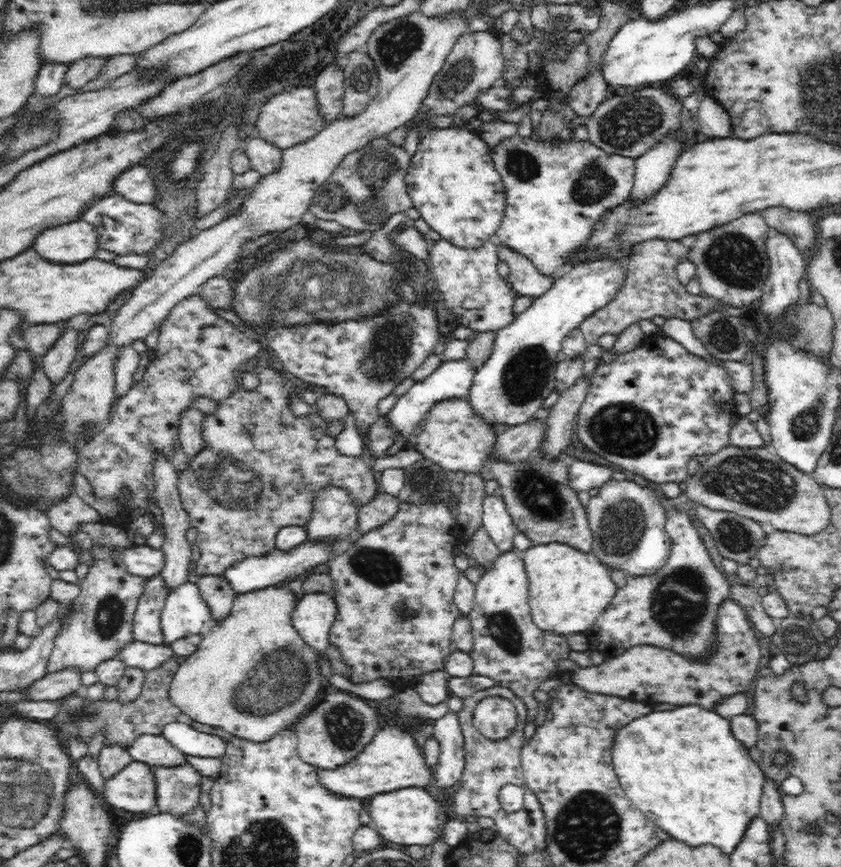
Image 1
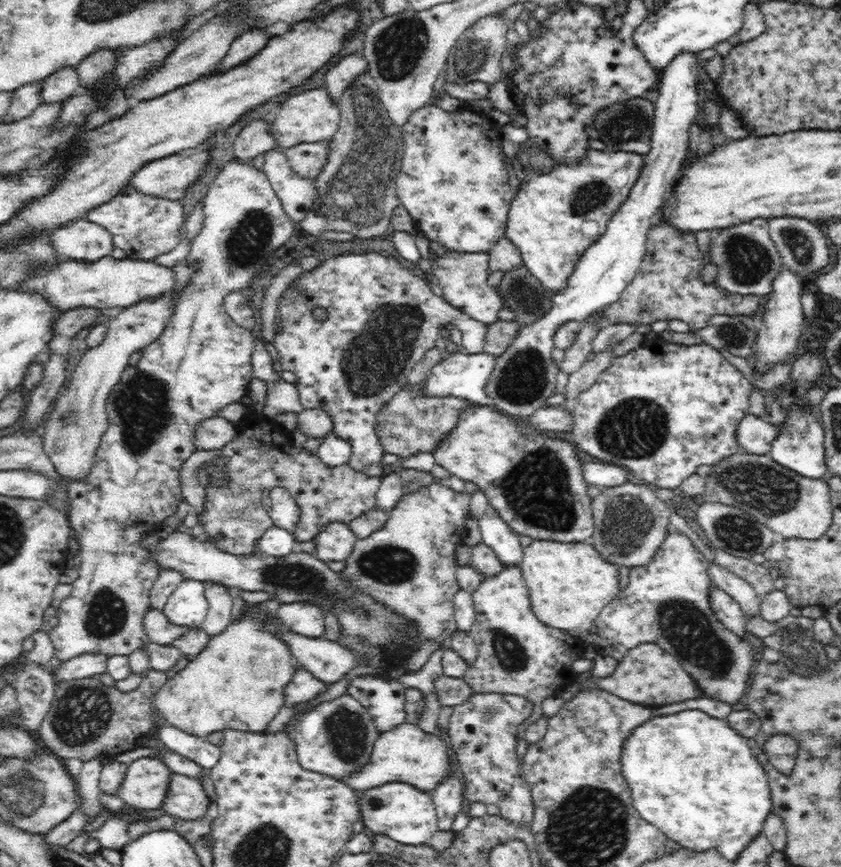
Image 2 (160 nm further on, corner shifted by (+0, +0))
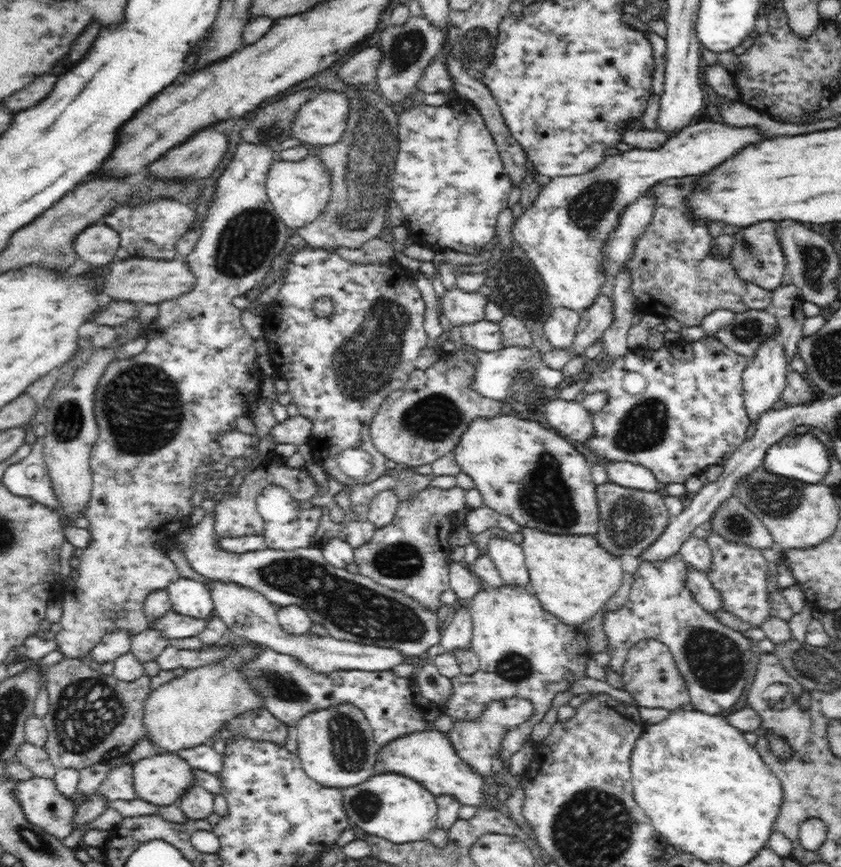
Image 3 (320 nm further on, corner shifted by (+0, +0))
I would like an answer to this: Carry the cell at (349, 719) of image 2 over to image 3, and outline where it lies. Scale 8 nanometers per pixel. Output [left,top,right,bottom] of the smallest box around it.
[292,704,380,790]

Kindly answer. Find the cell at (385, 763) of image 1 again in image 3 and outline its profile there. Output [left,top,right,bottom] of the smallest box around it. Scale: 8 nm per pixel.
[377,729,486,807]

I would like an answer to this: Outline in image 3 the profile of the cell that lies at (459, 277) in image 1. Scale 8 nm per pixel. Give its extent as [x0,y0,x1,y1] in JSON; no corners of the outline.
[441,287,488,326]

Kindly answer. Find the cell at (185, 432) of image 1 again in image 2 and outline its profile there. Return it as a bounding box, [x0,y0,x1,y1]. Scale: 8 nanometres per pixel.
[195,417,237,453]

